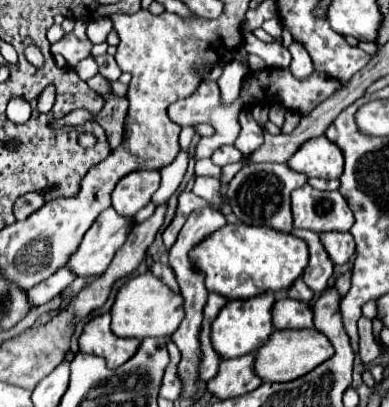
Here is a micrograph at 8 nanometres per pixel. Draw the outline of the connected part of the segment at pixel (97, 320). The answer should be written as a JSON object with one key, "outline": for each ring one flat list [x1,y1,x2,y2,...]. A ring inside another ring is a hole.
{"outline":[[110,313,94,317,84,325,84,331,80,335,80,351,104,357,108,369,118,369,128,359,132,359,140,343,140,339,116,337,110,329]]}

